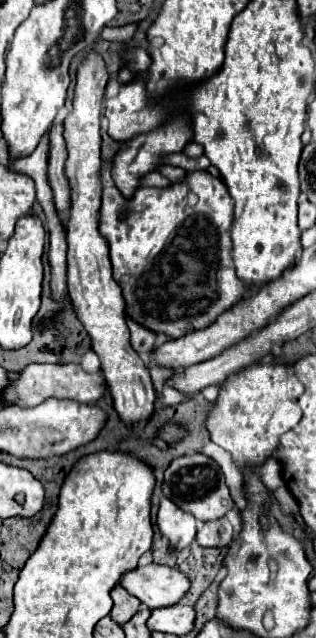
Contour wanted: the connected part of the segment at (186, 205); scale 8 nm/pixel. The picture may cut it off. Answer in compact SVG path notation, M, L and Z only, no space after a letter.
M194 170L186 172L186 176L180 182L172 182L166 188L138 188L132 198L124 198L116 186L106 186L102 190L102 206L100 206L100 234L110 246L110 260L114 270L114 280L120 284L124 300L126 300L126 314L146 326L152 332L162 332L172 338L180 338L182 334L188 334L190 330L200 330L212 324L224 310L232 308L238 300L244 298L244 286L240 286L240 278L236 278L236 268L232 262L232 196L228 194L228 188L224 186L222 178L214 178L208 170Z

